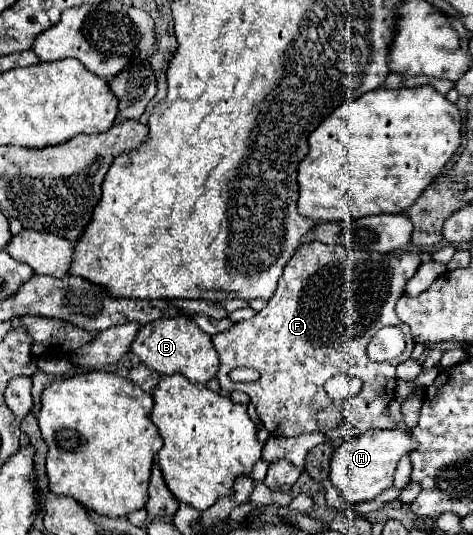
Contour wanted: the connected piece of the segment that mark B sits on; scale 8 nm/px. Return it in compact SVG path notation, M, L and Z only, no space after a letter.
M190 316L178 318L160 318L142 326L138 338L132 344L132 352L140 358L144 366L158 374L184 374L192 384L206 384L208 380L216 378L220 368L218 352L212 346L212 338L202 332Z

